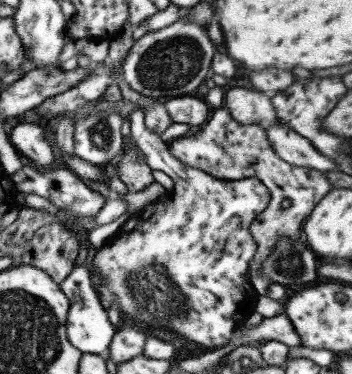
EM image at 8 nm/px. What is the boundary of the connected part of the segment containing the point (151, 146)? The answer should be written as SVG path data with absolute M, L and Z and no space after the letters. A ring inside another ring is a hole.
M129 106L125 108L124 114L129 123L129 136L132 137L132 141L134 141L134 145L136 145L138 151L141 151L142 155L144 155L144 162L150 166L150 169L164 172L168 177L172 178L173 187L166 193L163 193L158 199L146 204L138 212L134 212L124 220L113 236L105 244L96 249L96 254L92 257L92 267L94 267L94 273L96 273L92 276L92 285L97 293L98 302L101 303L102 310L104 311L114 305L120 317L130 319L132 323L146 325L148 328L150 328L150 325L161 328L162 330L174 333L174 335L179 335L182 339L186 339L186 341L190 341L194 345L201 345L205 348L215 349L222 347L230 341L234 329L243 323L252 313L255 313L253 308L259 295L251 287L248 267L250 266L252 257L256 254L256 244L250 235L249 227L252 220L268 205L270 201L268 190L256 178L220 181L214 179L214 177L210 177L210 175L206 175L203 171L180 163L180 161L174 159L168 153L167 142L162 141L156 132L150 132L150 129L146 129L143 122L142 108L139 106L136 106L136 108Z

